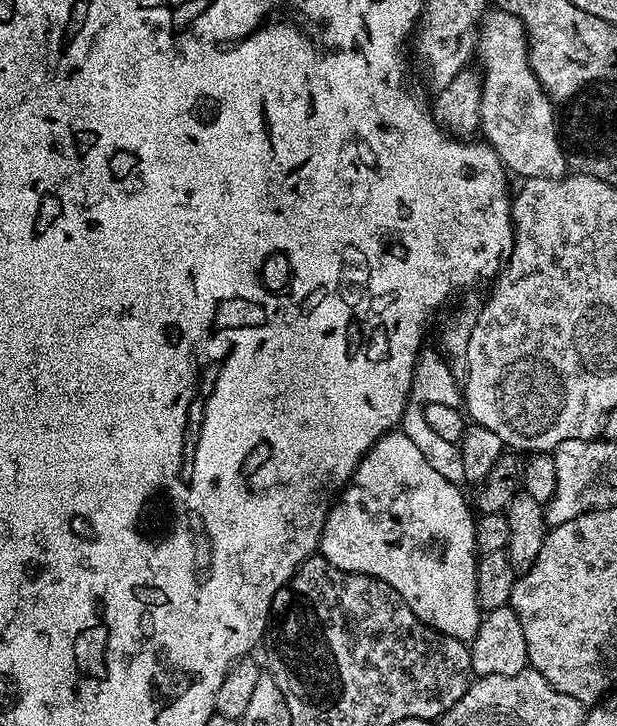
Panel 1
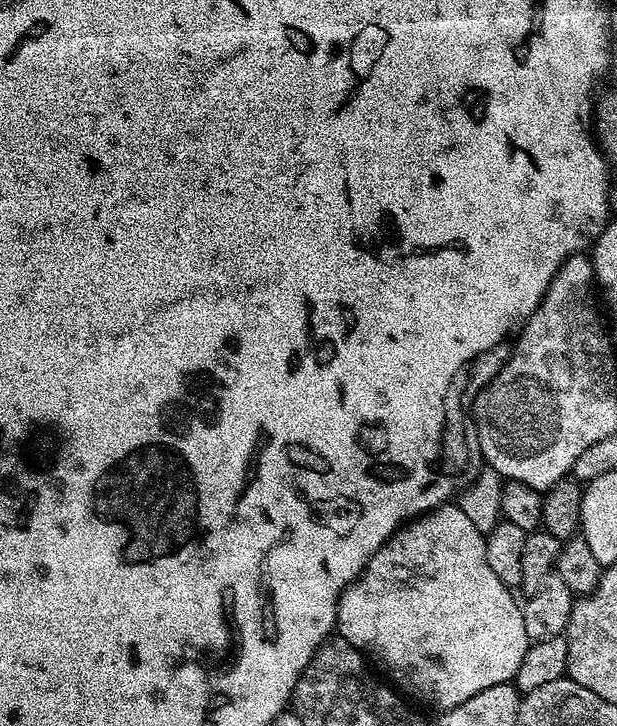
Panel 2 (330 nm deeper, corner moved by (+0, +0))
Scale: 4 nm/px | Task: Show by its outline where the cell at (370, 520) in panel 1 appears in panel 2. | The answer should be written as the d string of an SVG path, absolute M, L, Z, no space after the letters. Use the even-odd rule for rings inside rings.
M445 502L439 508L433 508L431 512L426 512L423 516L407 521L373 554L356 581L348 585L344 589L344 593L340 595L335 626L339 639L350 642L369 657L377 656L392 671L391 683L401 693L407 694L409 697L417 696L418 699L433 704L436 710L453 708L466 702L466 698L474 698L474 694L478 694L482 690L490 690L490 686L515 681L518 666L522 666L522 658L526 658L526 650L530 641L526 634L524 609L518 600L516 604L515 598L512 597L515 596L513 589L498 582L498 574L494 574L494 570L490 570L490 562L486 562L485 539L485 533L480 532L478 526L474 526L474 522L470 522L470 518L466 518L466 514L462 514L459 503Z

